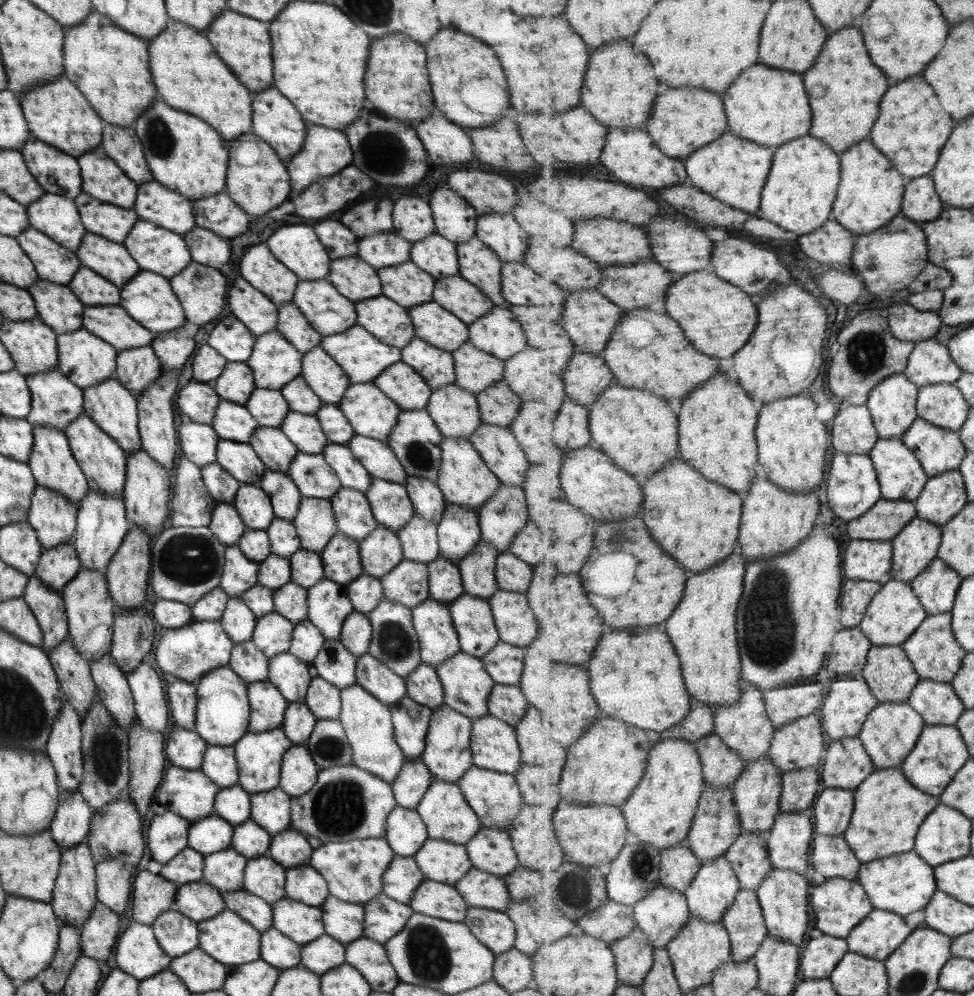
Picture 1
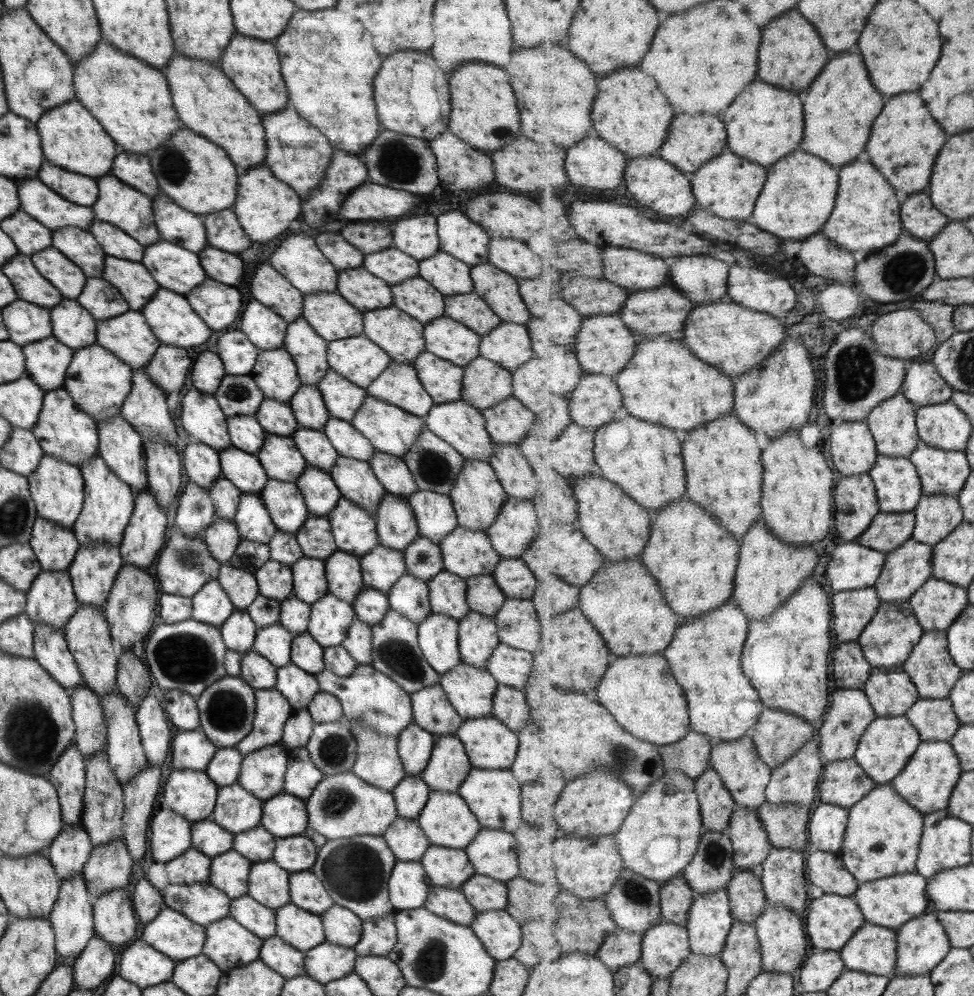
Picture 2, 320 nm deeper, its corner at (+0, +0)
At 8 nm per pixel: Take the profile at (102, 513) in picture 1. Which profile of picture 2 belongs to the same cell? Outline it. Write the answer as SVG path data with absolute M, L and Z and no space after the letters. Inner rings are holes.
M80 546L67 568L78 604L102 608L123 564L117 546Z

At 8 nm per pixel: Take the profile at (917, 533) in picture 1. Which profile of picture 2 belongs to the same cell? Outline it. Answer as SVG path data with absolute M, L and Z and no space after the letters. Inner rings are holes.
M910 538L888 553L882 574L874 586L882 602L907 601L933 577L934 546Z

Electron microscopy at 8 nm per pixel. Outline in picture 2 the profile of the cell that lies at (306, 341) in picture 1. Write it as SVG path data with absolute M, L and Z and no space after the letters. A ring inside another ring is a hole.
M303 318L287 324L281 347L293 360L300 384L316 385L323 379L329 370L326 346L327 343L315 334Z

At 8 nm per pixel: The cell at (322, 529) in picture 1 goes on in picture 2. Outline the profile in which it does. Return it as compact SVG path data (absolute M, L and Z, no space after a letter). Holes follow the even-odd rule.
M308 516L294 535L303 557L324 561L337 551L325 516Z

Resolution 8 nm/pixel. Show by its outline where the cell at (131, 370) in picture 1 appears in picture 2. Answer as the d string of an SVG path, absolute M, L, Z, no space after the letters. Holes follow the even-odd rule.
M144 368L132 372L131 382L130 391L120 408L121 418L133 426L133 430L137 432L137 435L141 436L142 440L161 439L169 446L174 447L177 436L171 421L171 414L169 414L167 405L165 405L166 394L149 380L149 377L145 375Z

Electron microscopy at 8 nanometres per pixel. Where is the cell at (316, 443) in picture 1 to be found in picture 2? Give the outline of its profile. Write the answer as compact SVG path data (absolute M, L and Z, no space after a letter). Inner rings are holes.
M299 427L290 438L307 467L330 472L338 454L321 431Z

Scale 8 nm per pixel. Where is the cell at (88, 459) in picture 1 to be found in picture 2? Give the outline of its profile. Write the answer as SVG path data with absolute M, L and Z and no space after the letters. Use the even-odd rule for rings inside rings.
M98 455L90 458L79 466L81 478L84 480L83 487L83 504L75 522L71 526L71 531L80 546L101 546L102 543L108 543L109 546L119 546L123 538L123 531L129 522L133 507L134 494L132 490L124 482L121 482L106 466Z

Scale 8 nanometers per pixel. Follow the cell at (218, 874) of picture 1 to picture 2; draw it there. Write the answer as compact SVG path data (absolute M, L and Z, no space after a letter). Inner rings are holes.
M229 850L211 860L207 883L231 900L248 894L247 883L251 861Z

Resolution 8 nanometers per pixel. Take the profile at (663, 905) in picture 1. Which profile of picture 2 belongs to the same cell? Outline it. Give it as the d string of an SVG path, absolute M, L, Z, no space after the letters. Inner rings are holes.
M663 916L653 928L646 930L643 937L642 955L638 964L648 970L653 980L670 979L683 961L691 956L688 927L669 923Z

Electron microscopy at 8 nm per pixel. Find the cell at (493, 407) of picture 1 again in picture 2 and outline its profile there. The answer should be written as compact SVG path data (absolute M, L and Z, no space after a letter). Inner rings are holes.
M509 397L480 413L484 418L484 427L493 444L517 446L534 421L534 415L516 398Z

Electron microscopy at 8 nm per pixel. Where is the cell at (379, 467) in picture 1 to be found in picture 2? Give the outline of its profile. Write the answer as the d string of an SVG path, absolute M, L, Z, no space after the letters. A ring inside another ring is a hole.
M374 451L368 463L387 493L406 499L418 490L407 465L400 457Z

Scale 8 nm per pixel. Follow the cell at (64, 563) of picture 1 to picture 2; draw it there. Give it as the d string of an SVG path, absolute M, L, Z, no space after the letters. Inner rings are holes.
M66 570L41 571L25 594L24 613L35 624L63 630L80 605Z

